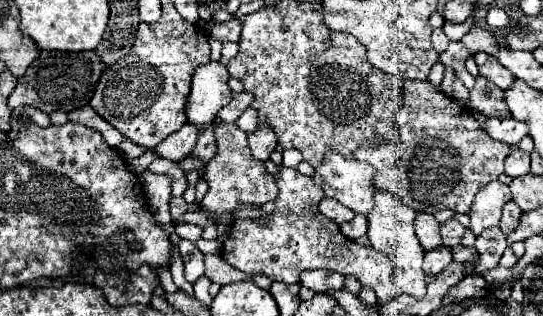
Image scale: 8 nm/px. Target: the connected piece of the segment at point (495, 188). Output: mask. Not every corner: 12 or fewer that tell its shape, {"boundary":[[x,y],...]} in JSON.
{"boundary":[[492,180],[474,196],[468,228],[474,236],[498,226],[512,200],[506,184]]}

